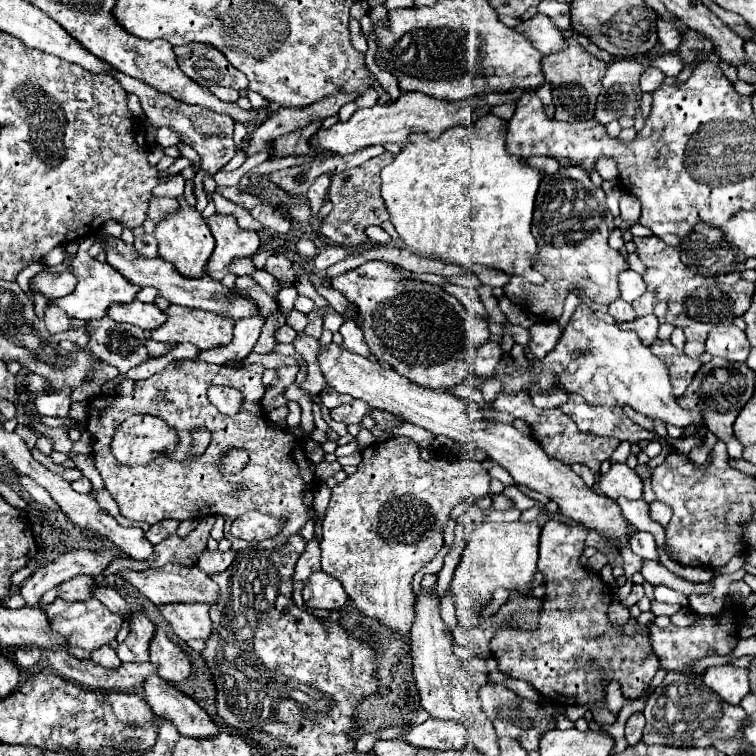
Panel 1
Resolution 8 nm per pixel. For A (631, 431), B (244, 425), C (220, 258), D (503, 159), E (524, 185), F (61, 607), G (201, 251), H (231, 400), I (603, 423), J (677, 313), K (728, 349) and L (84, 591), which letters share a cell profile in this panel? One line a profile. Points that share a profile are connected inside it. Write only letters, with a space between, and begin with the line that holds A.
A I
B
C
D E
F
G
H
J
K
L

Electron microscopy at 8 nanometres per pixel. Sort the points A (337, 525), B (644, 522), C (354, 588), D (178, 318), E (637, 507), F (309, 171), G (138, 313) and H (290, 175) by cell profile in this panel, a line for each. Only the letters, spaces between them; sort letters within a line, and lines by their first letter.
A C
B E
D
F H
G

